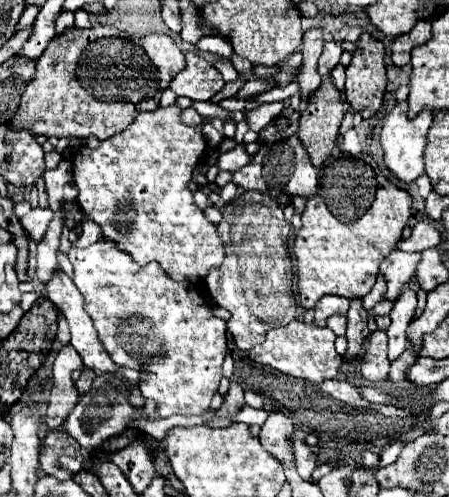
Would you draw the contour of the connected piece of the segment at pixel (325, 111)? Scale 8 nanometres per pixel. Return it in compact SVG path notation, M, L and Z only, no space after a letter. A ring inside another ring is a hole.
M328 77L322 81L318 91L310 95L298 127L298 137L306 145L306 151L316 167L320 167L332 155L342 117L342 95L332 83L332 77Z

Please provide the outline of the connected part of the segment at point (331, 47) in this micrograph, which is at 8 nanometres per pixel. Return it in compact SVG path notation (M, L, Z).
M328 41L328 43L324 43L317 68L319 74L321 76L330 75L330 71L340 63L340 55L342 55L341 42Z

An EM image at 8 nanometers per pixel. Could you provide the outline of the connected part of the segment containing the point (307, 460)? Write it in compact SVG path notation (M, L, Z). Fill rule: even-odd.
M294 437L294 455L296 455L296 463L298 463L298 475L306 481L312 481L310 475L316 467L316 457L298 437Z

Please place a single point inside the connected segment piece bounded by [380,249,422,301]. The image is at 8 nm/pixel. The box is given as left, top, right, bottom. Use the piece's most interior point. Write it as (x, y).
(398, 268)

